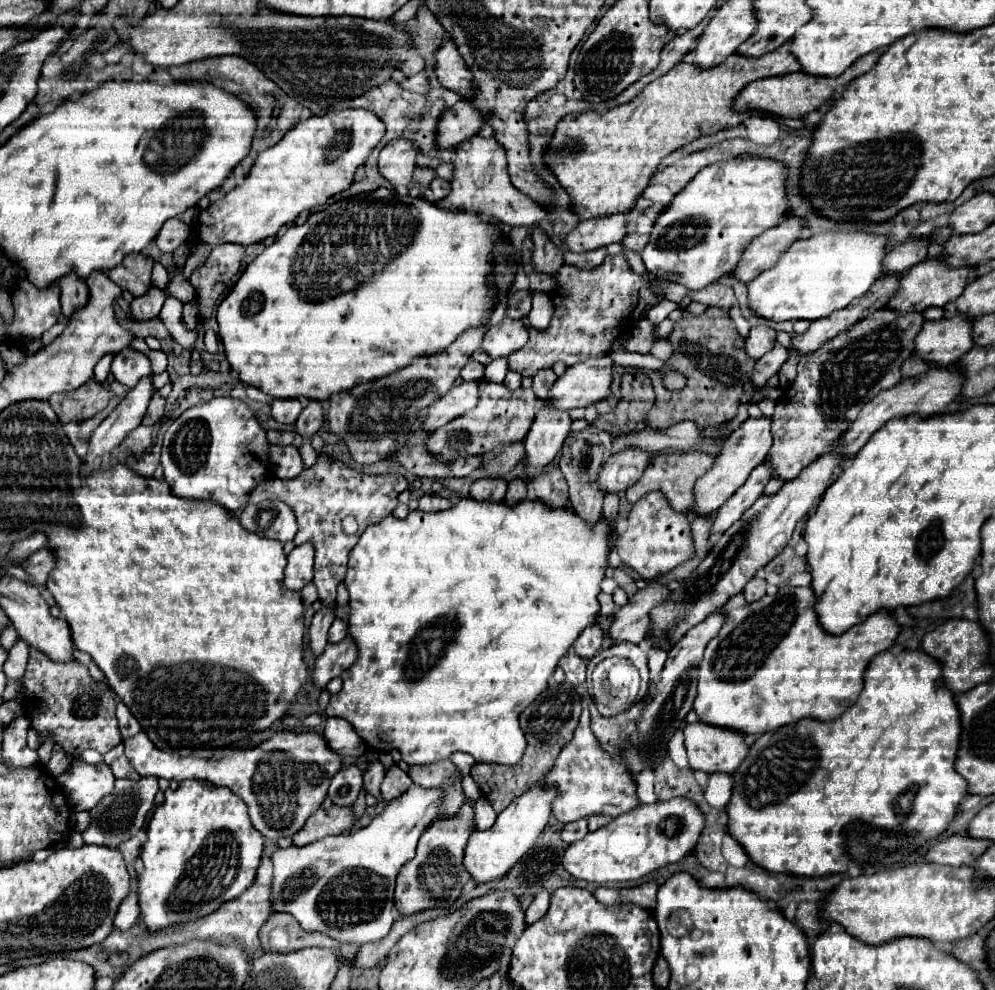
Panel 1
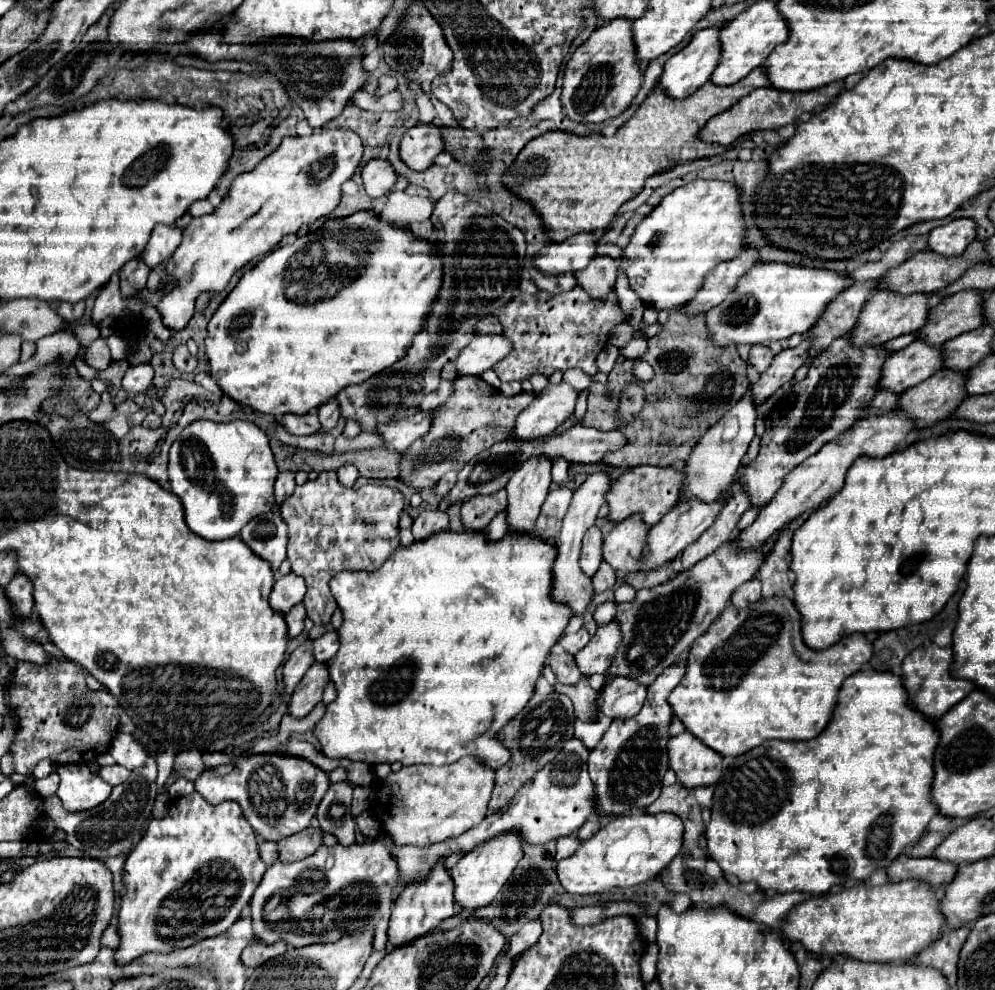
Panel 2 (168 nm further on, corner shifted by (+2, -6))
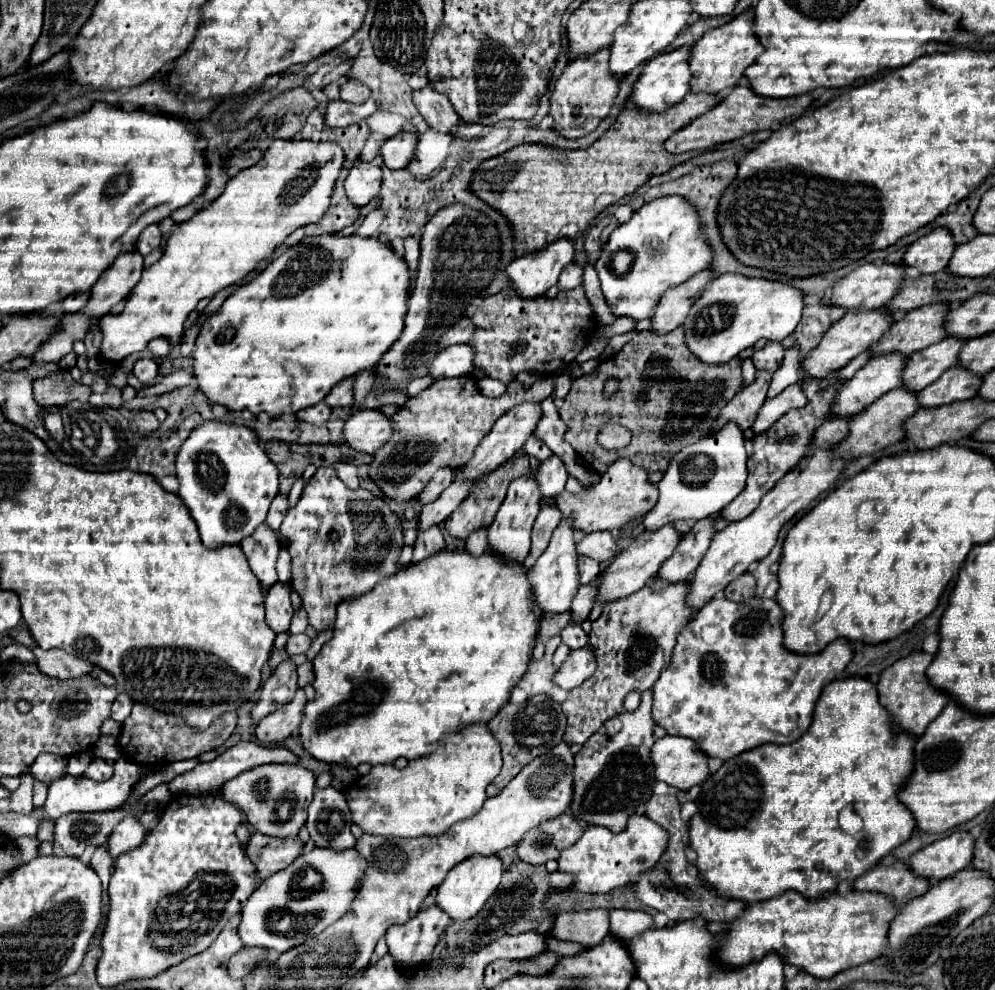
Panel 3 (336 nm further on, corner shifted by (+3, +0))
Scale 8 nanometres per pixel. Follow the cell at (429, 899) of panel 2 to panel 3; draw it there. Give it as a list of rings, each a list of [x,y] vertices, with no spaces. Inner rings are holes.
[[[431,906],[415,914],[405,924],[391,926],[385,938],[397,968],[401,972],[413,972],[415,968],[427,964],[433,948],[439,942],[439,936],[449,922],[451,920],[447,920],[445,912],[441,912],[437,906]]]

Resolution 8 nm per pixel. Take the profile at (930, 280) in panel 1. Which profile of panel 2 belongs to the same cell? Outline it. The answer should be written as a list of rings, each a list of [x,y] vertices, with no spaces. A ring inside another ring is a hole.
[[[886,288],[876,290],[866,300],[866,306],[856,322],[856,328],[852,330],[852,340],[856,342],[856,346],[882,344],[882,342],[888,342],[896,336],[920,330],[920,326],[924,326],[924,322],[928,322],[928,310],[930,310],[928,300],[930,300],[930,294],[924,294],[924,292],[902,296],[902,294],[886,290]]]

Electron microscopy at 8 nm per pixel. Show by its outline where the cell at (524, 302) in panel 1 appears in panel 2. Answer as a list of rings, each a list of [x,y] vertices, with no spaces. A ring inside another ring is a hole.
[[[484,316],[476,324],[478,334],[500,334],[500,320],[496,316]]]

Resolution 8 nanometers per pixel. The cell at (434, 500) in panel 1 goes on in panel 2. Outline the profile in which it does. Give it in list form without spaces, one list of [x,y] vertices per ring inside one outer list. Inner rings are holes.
[[[424,510],[412,524],[412,534],[414,540],[428,538],[436,530],[446,530],[448,528],[448,514],[442,510]]]

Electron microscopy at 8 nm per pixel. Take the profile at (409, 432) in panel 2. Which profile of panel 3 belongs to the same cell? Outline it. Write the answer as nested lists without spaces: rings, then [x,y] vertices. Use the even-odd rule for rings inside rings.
[[[359,410],[343,426],[343,442],[353,450],[373,454],[393,434],[391,420],[377,410]]]

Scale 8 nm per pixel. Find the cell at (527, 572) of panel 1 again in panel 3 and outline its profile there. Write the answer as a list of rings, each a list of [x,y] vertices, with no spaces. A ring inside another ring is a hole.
[[[445,550],[445,552],[439,552],[437,556],[431,556],[429,560],[411,564],[409,568],[399,568],[397,574],[379,582],[371,592],[359,598],[341,602],[337,608],[337,622],[335,622],[333,638],[321,648],[321,652],[313,660],[315,698],[305,704],[303,720],[299,726],[299,740],[303,748],[319,762],[343,764],[345,768],[357,768],[363,762],[371,766],[393,764],[401,756],[407,760],[427,756],[435,748],[439,748],[449,734],[469,724],[491,720],[495,712],[507,704],[511,688],[521,680],[521,676],[525,674],[529,666],[531,642],[537,640],[537,630],[539,630],[539,620],[541,620],[533,610],[535,606],[531,602],[531,586],[529,586],[527,570],[523,568],[523,564],[515,564],[515,562],[509,564],[491,552],[485,552],[483,556],[475,558],[475,556],[469,556],[465,550],[455,550],[455,552]]]

